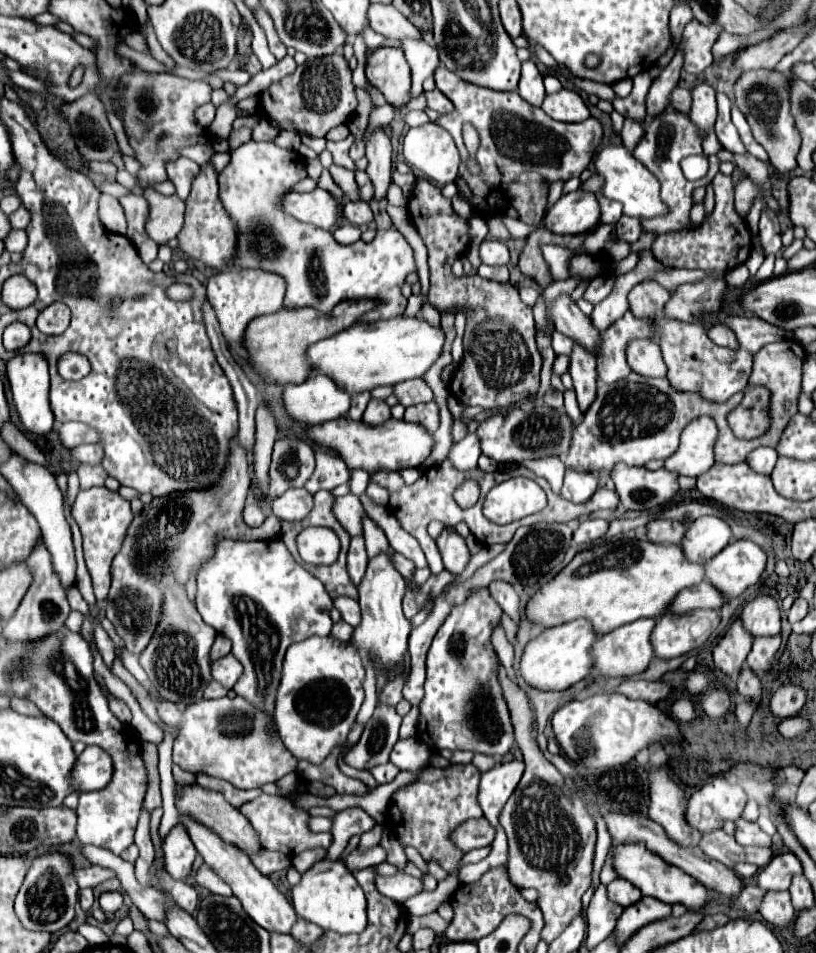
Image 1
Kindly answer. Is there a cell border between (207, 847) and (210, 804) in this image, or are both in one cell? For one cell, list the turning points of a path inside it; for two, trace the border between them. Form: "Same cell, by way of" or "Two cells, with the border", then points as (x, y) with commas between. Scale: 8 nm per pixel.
Two cells, with the border (180, 812), (193, 816), (204, 826), (208, 826), (211, 831), (218, 834), (224, 842), (234, 843), (234, 846), (238, 846), (240, 850), (249, 855)

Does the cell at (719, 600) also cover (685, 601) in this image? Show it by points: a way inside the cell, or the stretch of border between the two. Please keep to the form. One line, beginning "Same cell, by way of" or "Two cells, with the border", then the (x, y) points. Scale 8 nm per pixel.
Same cell, by way of (702, 601)

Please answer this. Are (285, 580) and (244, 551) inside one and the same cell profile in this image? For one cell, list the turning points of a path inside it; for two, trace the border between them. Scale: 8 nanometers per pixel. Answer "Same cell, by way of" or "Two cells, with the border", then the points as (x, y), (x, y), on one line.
Same cell, by way of (256, 575)

